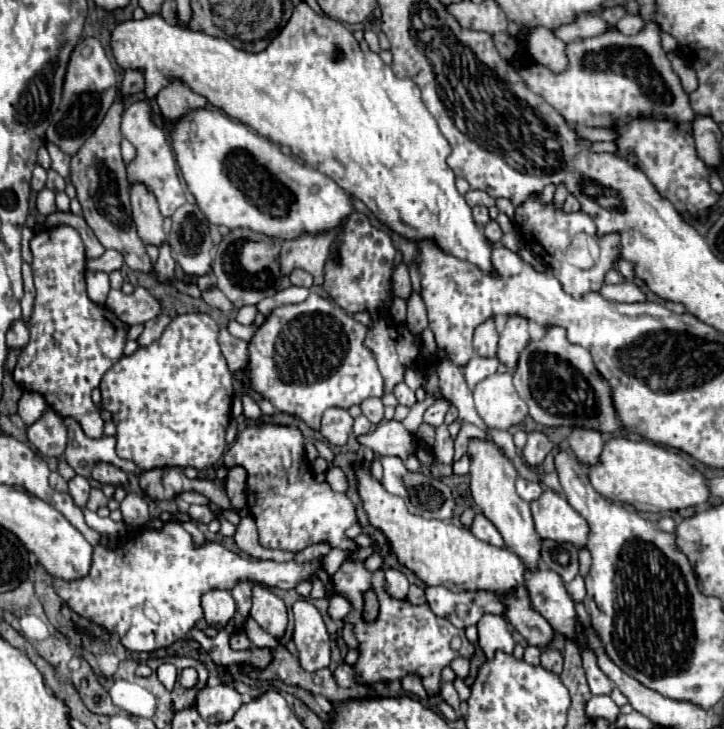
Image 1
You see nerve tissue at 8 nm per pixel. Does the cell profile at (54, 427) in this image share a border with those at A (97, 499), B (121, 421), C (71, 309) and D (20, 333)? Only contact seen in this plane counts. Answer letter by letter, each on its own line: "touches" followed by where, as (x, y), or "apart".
A: apart
B: apart
C: touches (57, 413)
D: apart

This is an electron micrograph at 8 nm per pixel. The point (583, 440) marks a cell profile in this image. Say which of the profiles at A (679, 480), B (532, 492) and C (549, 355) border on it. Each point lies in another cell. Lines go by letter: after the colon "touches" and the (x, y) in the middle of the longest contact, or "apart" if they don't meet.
A: touches (599, 457)
B: apart
C: touches (587, 428)

